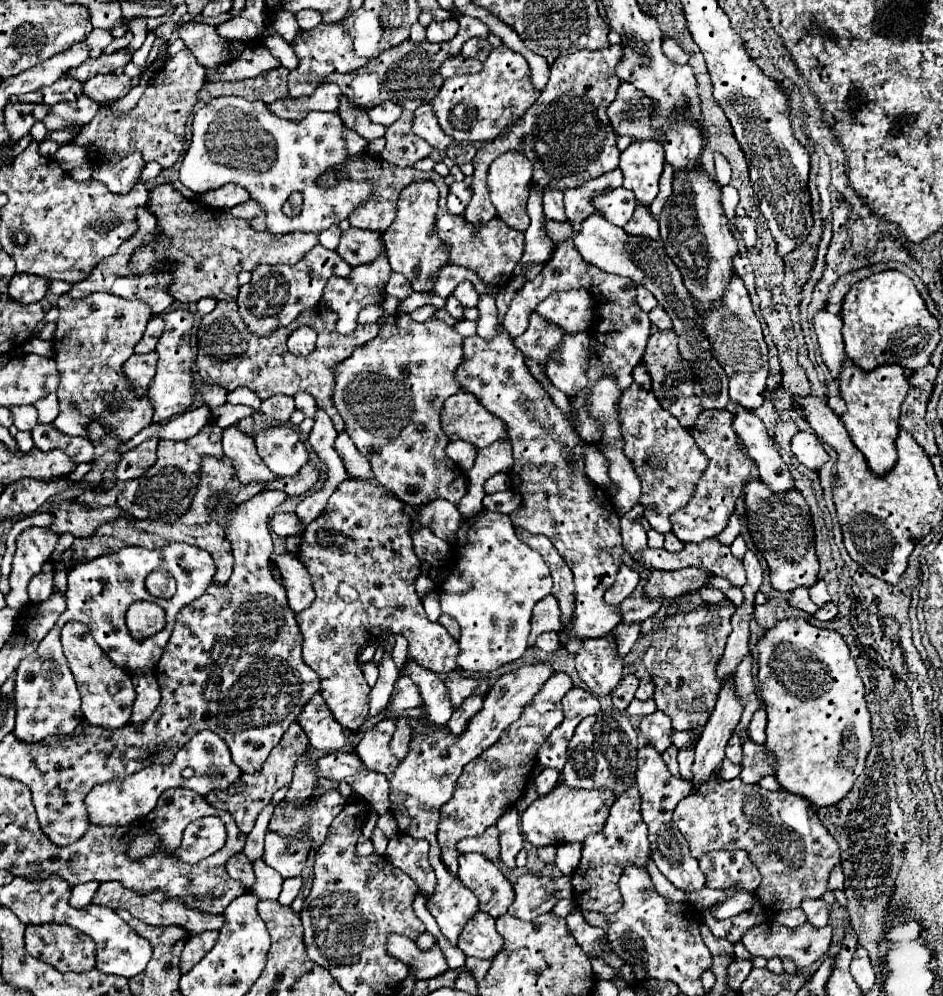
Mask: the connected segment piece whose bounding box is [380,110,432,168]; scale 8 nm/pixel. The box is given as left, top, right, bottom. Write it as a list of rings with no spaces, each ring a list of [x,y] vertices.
[[[404,110],[402,120],[396,120],[388,130],[386,130],[386,148],[382,150],[382,158],[390,164],[396,164],[400,168],[408,168],[420,158],[430,156],[432,148],[426,144],[422,138],[418,138],[412,132],[412,122],[414,122],[414,112]]]

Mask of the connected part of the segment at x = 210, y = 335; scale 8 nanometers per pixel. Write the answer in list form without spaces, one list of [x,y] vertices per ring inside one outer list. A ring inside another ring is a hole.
[[[218,302],[214,312],[206,314],[198,328],[198,358],[196,358],[198,372],[200,372],[202,380],[206,380],[208,384],[220,386],[226,392],[246,386],[246,388],[254,390],[260,400],[266,400],[274,394],[294,396],[296,392],[310,392],[314,396],[314,400],[318,404],[322,404],[322,408],[326,408],[326,414],[330,414],[334,428],[338,432],[342,432],[344,420],[338,414],[338,410],[334,410],[334,404],[332,404],[334,376],[330,372],[330,364],[338,364],[342,360],[346,360],[354,352],[354,348],[370,342],[378,334],[380,326],[364,324],[364,326],[358,326],[356,332],[352,332],[350,336],[342,336],[336,330],[336,322],[338,322],[338,314],[320,302],[316,308],[302,312],[302,316],[298,316],[298,320],[294,320],[286,328],[276,328],[270,334],[254,336],[244,326],[244,322],[238,314],[236,302]],[[300,326],[310,326],[318,332],[316,350],[312,354],[308,354],[306,358],[294,356],[284,348],[284,340],[288,340],[288,336]]]

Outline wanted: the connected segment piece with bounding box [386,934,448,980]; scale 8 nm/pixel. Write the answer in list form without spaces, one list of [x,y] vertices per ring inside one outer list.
[[[390,934],[388,936],[388,944],[386,944],[386,952],[390,956],[394,956],[396,960],[404,962],[410,970],[410,974],[416,980],[430,980],[436,976],[442,976],[448,966],[446,960],[438,948],[438,944],[434,944],[430,950],[422,952],[414,940],[406,938],[406,936],[398,936],[398,934]]]

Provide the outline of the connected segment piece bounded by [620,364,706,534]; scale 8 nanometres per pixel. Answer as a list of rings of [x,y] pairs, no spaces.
[[[638,364],[632,370],[634,382],[620,398],[620,426],[622,426],[622,440],[624,440],[624,454],[632,462],[634,470],[638,472],[642,484],[640,504],[644,506],[644,516],[650,522],[652,530],[666,534],[670,532],[670,514],[694,492],[694,484],[698,476],[706,470],[706,456],[698,452],[690,432],[680,426],[680,422],[666,412],[654,392],[652,380],[644,364]]]

